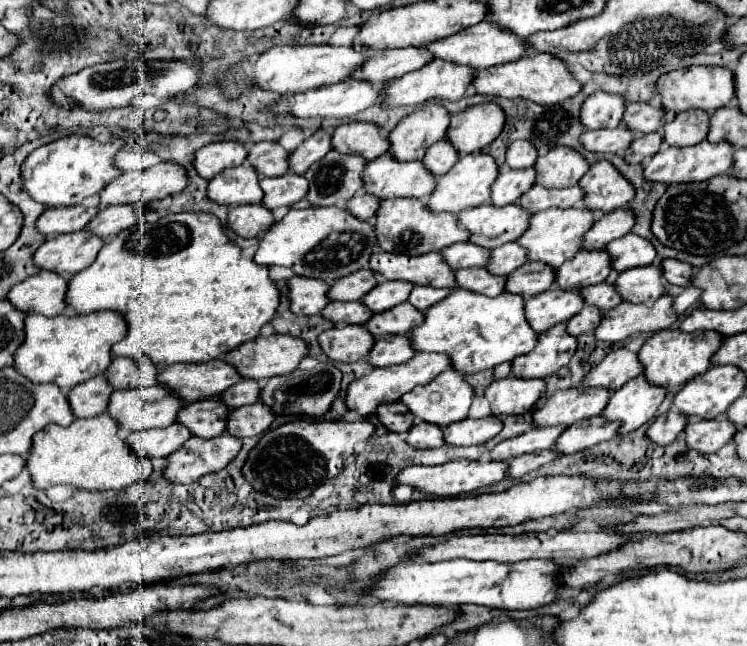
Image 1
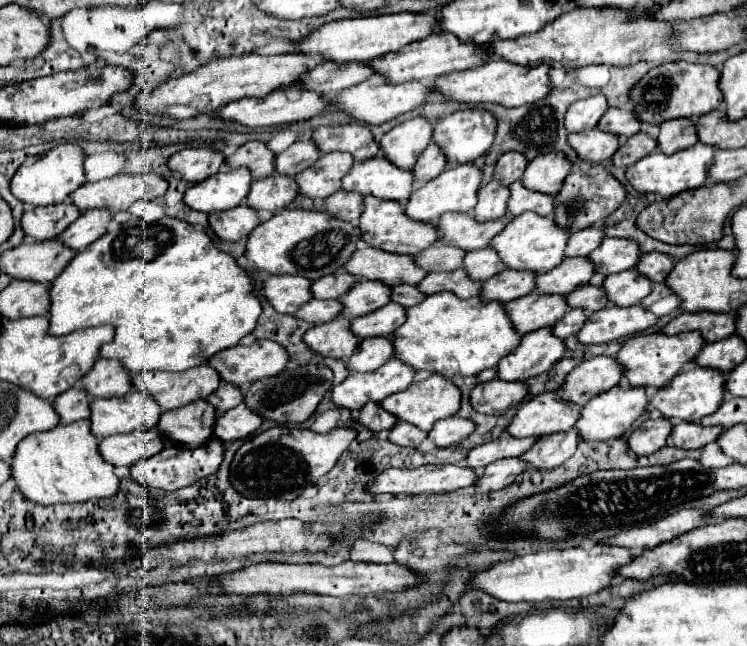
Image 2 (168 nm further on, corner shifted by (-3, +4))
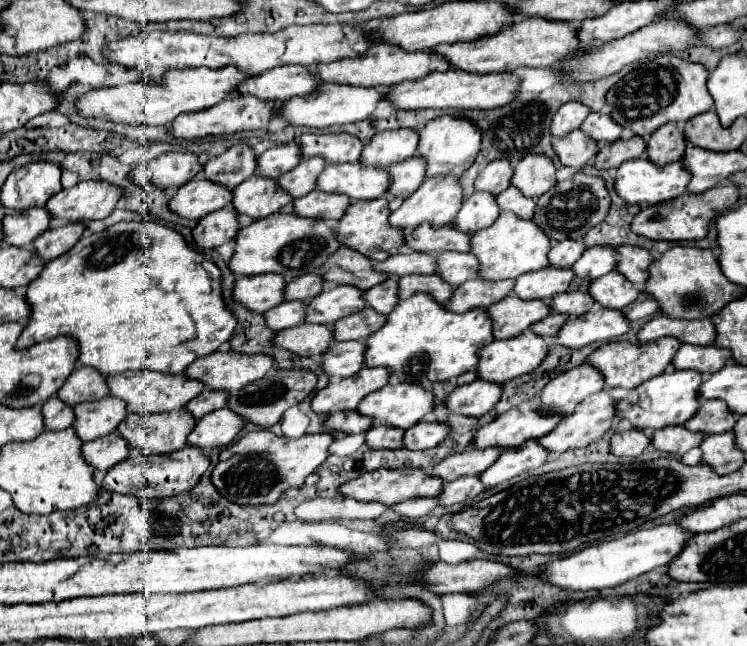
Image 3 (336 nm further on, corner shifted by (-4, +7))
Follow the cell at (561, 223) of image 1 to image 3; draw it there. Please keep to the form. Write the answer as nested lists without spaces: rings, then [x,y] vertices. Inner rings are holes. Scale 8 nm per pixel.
[[[502,211],[500,217],[486,229],[472,235],[472,253],[480,259],[484,279],[516,279],[522,273],[538,271],[550,265],[548,251],[552,249],[550,237],[534,223],[512,215],[512,211]]]

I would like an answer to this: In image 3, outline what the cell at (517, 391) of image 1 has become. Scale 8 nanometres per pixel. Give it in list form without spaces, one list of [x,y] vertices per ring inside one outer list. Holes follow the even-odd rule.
[[[476,379],[474,383],[456,387],[448,395],[446,403],[454,413],[468,415],[468,417],[482,417],[484,413],[494,409],[500,399],[502,399],[502,385]]]

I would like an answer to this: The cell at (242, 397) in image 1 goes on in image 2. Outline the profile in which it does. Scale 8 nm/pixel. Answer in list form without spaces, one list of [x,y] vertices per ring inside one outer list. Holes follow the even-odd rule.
[[[221,382],[219,388],[211,396],[205,398],[205,402],[211,402],[215,412],[223,414],[225,410],[231,410],[231,408],[235,408],[235,406],[239,406],[243,402],[243,392],[233,384]]]

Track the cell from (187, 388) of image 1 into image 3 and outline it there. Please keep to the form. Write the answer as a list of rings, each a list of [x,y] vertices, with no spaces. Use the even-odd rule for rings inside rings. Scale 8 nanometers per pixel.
[[[126,371],[124,375],[110,375],[108,377],[110,395],[126,401],[128,411],[152,415],[162,411],[184,409],[190,399],[204,391],[204,383],[198,379],[188,379],[188,375],[164,375],[160,371]]]

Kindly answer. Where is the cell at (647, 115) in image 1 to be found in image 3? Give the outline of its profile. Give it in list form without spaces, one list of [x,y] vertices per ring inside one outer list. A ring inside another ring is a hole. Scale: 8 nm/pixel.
[[[590,113],[580,129],[594,141],[616,141],[622,133],[622,127],[608,113]]]

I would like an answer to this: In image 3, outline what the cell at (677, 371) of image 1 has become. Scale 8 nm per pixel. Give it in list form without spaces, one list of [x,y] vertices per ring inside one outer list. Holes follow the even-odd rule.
[[[662,337],[652,343],[630,343],[630,341],[616,341],[606,343],[600,349],[596,349],[590,355],[590,363],[602,371],[606,379],[606,387],[624,387],[624,389],[636,389],[640,383],[662,375],[670,365],[676,351],[682,347],[682,343],[674,337]]]

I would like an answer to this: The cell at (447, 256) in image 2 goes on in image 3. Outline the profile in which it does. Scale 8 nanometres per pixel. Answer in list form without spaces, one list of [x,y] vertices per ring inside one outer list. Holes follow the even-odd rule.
[[[404,251],[388,261],[376,263],[376,269],[392,275],[410,275],[410,273],[436,273],[436,257],[432,253],[422,253],[422,251]]]

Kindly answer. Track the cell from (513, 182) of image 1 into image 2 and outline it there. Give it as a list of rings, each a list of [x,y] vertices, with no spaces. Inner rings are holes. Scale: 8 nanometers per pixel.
[[[495,180],[489,182],[477,194],[477,206],[473,210],[473,218],[479,222],[503,218],[507,212],[507,200],[509,200],[509,190]]]

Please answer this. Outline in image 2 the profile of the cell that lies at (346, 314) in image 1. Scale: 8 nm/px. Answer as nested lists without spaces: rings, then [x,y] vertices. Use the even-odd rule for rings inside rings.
[[[313,298],[311,302],[305,302],[303,306],[299,306],[299,310],[295,312],[295,318],[309,322],[309,324],[323,324],[323,322],[337,318],[339,310],[341,310],[339,300],[315,300]]]

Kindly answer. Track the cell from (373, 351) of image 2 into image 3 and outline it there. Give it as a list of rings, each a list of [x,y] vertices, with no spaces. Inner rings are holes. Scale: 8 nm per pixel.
[[[340,341],[324,353],[324,371],[332,379],[344,379],[356,375],[364,367],[366,345],[362,341]]]

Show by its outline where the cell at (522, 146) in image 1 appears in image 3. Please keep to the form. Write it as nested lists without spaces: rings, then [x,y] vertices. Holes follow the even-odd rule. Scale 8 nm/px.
[[[498,159],[498,161],[492,161],[488,163],[480,175],[476,177],[476,183],[474,187],[478,191],[488,191],[492,195],[500,195],[504,189],[510,187],[512,183],[512,165],[506,161],[506,159]]]

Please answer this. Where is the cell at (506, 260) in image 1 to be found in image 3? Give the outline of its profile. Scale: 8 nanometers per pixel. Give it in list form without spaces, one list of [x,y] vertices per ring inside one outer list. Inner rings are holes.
[[[444,251],[438,257],[438,273],[444,281],[458,287],[460,283],[478,277],[480,261],[474,253],[458,253],[458,251]]]

